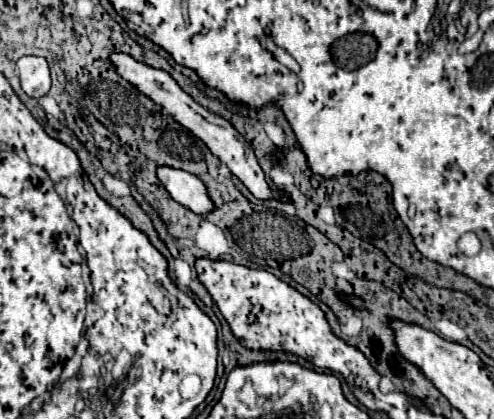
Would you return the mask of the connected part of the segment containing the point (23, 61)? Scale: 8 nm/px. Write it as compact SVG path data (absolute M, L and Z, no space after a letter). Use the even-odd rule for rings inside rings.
M24 55L16 63L22 89L30 97L40 98L50 91L50 69L44 57Z

